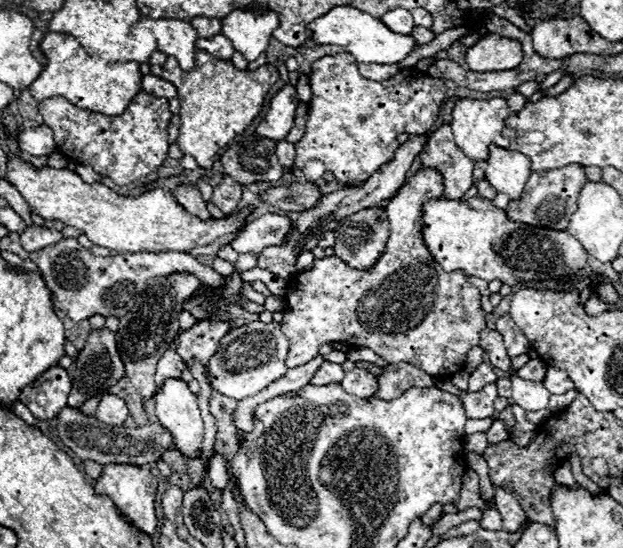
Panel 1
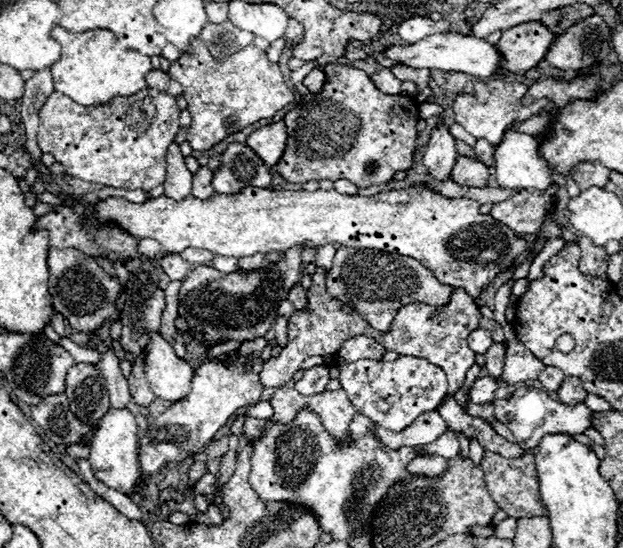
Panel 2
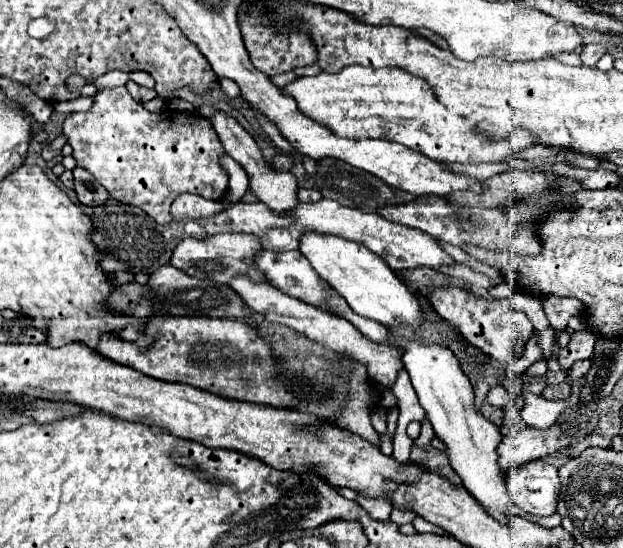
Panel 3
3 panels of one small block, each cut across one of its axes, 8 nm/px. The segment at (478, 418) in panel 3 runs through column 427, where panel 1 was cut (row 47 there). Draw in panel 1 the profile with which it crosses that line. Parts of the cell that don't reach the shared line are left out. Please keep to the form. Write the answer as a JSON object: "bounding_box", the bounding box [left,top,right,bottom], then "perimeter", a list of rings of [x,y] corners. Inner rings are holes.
{"bounding_box":[308,6,414,64],"perimeter":[[[336,6],[324,16],[316,18],[314,22],[308,24],[308,30],[312,32],[312,42],[316,44],[336,44],[336,46],[348,46],[348,52],[356,56],[358,62],[364,64],[398,64],[404,60],[414,48],[412,36],[400,36],[392,32],[390,28],[384,28],[378,18],[352,8],[352,6]]]}

